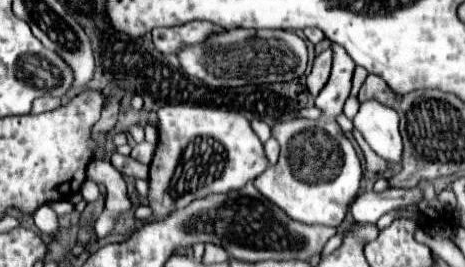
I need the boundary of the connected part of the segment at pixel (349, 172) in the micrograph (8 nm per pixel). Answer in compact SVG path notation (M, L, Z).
M331 43L331 51L331 77L315 99L315 107L321 109L321 117L313 123L317 127L307 129L307 133L313 135L309 135L309 139L305 141L293 141L293 121L277 123L273 127L273 137L281 143L279 161L271 165L265 173L261 173L253 183L269 201L279 205L291 219L339 227L347 215L347 205L359 193L363 169L353 145L337 125L337 117L343 113L345 99L351 93L351 77L355 63L347 55L347 51L337 43Z

